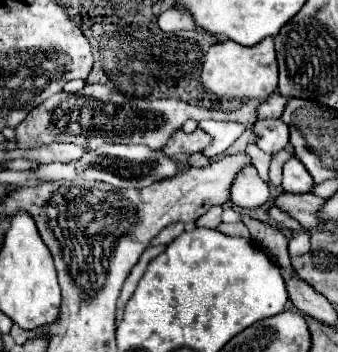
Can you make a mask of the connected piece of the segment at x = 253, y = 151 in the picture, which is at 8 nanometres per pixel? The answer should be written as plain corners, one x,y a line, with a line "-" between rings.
251,144
246,148
246,153
251,157
253,165
256,167
259,176
263,181
269,182
269,165
272,156
260,150
256,144

